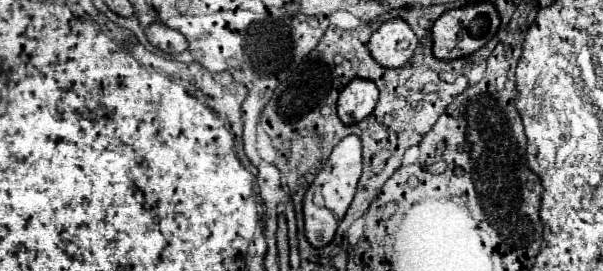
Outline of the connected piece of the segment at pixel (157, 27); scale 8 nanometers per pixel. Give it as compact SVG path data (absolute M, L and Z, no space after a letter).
M152 22L146 28L146 38L150 44L154 44L156 48L160 48L162 52L168 52L168 54L178 54L188 48L186 38L178 30L172 30L162 22Z

